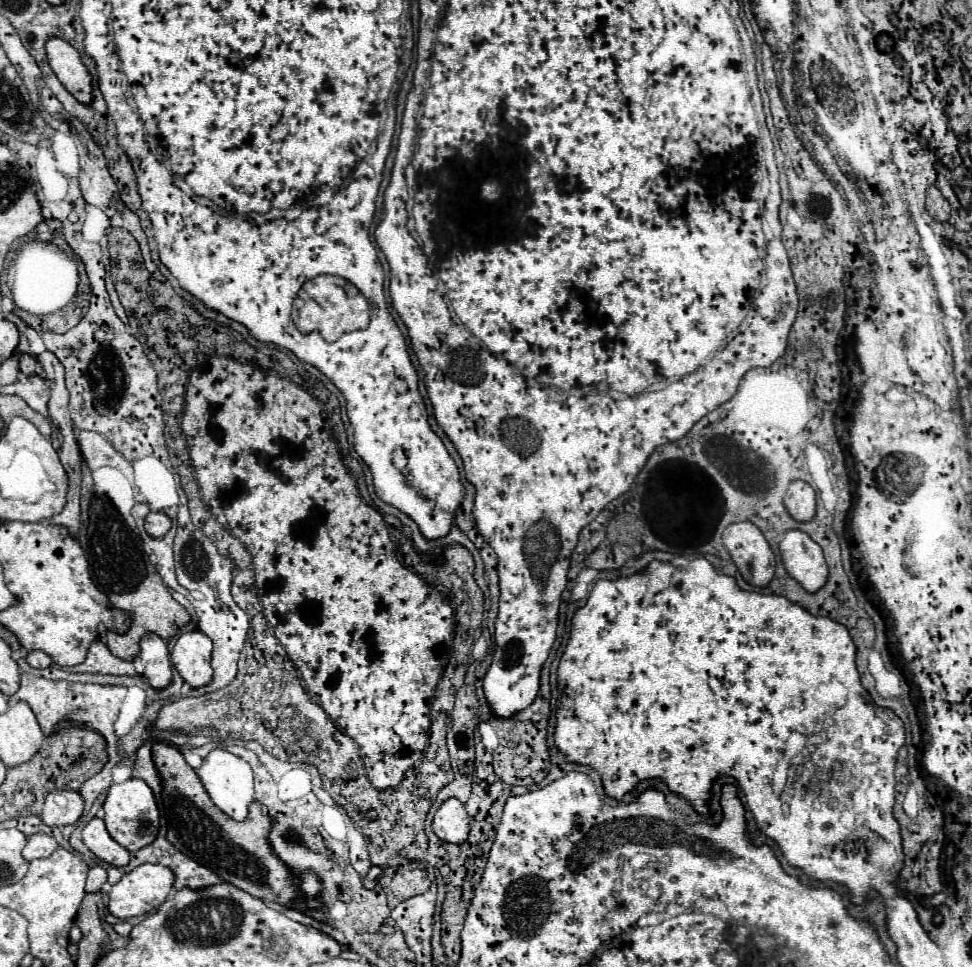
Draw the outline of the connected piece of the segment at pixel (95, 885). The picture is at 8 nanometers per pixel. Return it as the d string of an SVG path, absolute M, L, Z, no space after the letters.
M92 866L88 872L88 884L86 884L86 892L100 892L102 884L106 882L108 874L102 866Z

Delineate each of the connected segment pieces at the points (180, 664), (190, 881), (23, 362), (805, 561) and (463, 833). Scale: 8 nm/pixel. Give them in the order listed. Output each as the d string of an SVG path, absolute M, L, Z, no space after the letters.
M200 630L180 634L172 648L172 662L180 676L184 678L184 682L188 682L192 688L210 684L212 680L210 656L212 640Z
M176 852L172 856L170 868L176 874L176 882L174 882L176 890L180 890L184 886L188 886L188 888L204 888L204 886L212 886L216 882L222 882L212 870L204 868L202 864L194 862L192 858L188 858L182 852Z
M20 354L20 370L26 376L36 374L36 358L30 356L30 354Z
M788 530L780 542L780 554L788 574L802 584L804 590L816 592L826 584L828 564L822 548L802 530Z
M448 798L434 814L432 828L440 840L450 842L450 844L464 844L470 832L464 804L456 798Z

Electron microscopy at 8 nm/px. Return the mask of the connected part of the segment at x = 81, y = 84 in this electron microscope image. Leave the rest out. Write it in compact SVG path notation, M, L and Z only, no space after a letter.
M50 38L46 42L46 58L64 88L80 102L92 100L92 84L86 66L80 60L78 50L62 38Z

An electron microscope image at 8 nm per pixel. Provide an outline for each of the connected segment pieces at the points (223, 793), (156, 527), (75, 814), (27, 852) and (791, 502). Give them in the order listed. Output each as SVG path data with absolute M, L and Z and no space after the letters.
M216 748L212 750L200 770L198 770L198 776L206 788L206 792L210 794L210 800L224 812L228 814L230 818L242 822L246 820L248 816L248 806L254 802L254 774L252 774L252 768L248 762L244 762L242 758L222 750L222 748Z
M150 512L146 516L146 522L144 522L146 532L150 536L154 536L154 538L156 536L164 536L170 530L170 526L172 526L172 522L170 522L170 518L164 512Z
M54 790L48 794L42 810L42 822L46 826L68 826L76 824L82 816L84 800L78 792L70 790Z
M32 834L28 836L28 844L22 852L24 860L36 860L36 858L48 858L58 848L58 842L52 836L46 834Z
M792 480L784 496L784 504L790 516L794 516L796 520L800 522L812 520L816 514L816 492L810 484L802 480Z

